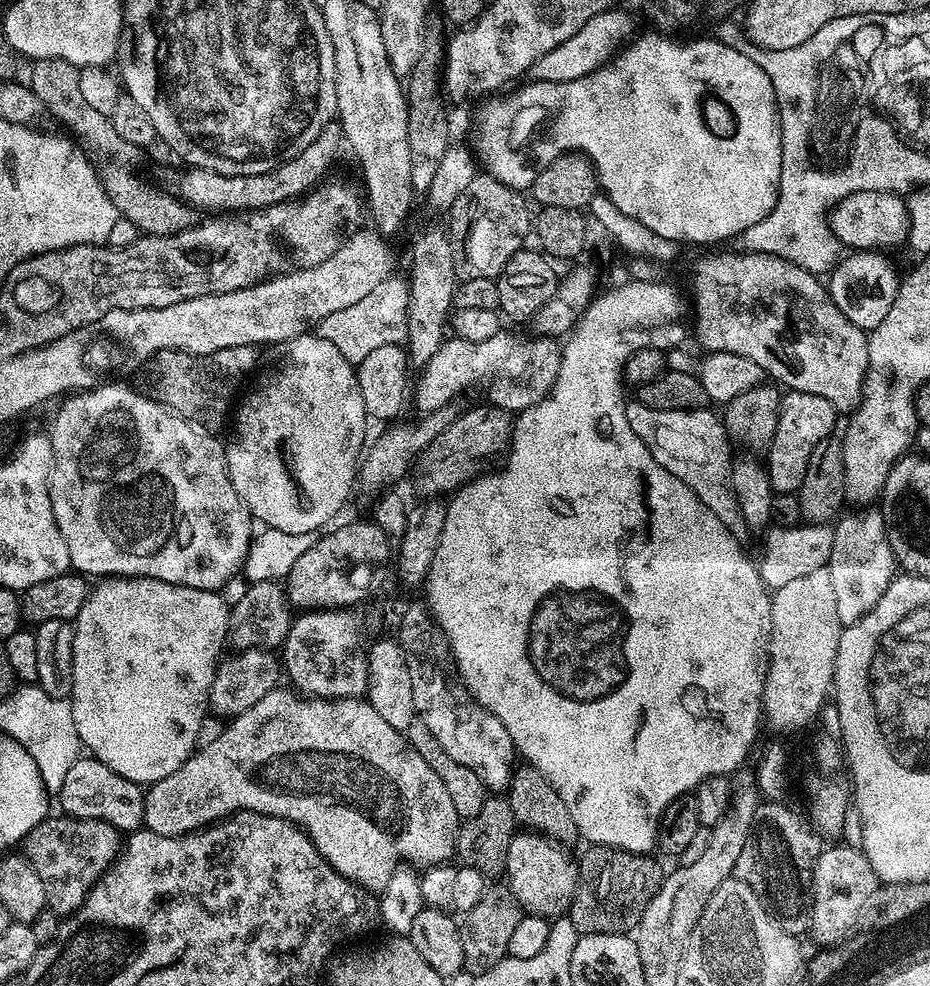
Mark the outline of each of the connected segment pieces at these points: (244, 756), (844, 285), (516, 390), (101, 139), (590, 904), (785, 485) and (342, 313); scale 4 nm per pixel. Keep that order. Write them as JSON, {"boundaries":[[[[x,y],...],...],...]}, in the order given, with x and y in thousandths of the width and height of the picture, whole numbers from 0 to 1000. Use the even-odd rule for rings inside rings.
{"boundaries":[[[[298,696],[286,704],[286,708],[273,712],[265,724],[256,724],[248,727],[249,734],[240,739],[237,747],[226,756],[216,758],[203,767],[202,772],[187,785],[174,789],[169,795],[162,796],[155,805],[155,834],[154,839],[158,843],[171,848],[196,848],[199,846],[211,846],[214,840],[219,840],[223,836],[228,836],[231,832],[235,834],[244,833],[255,826],[274,826],[277,828],[298,828],[303,832],[310,832],[324,840],[331,847],[331,851],[338,854],[338,858],[346,866],[346,870],[363,886],[368,886],[380,898],[388,902],[397,901],[401,907],[413,904],[419,895],[422,885],[431,879],[430,872],[435,872],[435,877],[447,882],[465,882],[476,877],[486,868],[486,863],[490,860],[490,847],[495,844],[497,833],[492,822],[488,822],[488,813],[484,813],[484,805],[480,805],[480,797],[475,797],[475,789],[467,785],[462,773],[441,757],[438,745],[431,739],[419,736],[408,726],[406,720],[396,713],[391,708],[335,708],[330,710],[330,705],[315,700],[313,697]]],[[[916,254],[895,273],[888,284],[890,300],[918,327],[918,331],[937,335],[953,323],[957,310],[968,293],[969,277],[963,277],[963,272],[949,260],[946,254]]],[[[538,336],[531,343],[523,343],[523,347],[505,347],[494,343],[478,344],[473,354],[458,367],[451,378],[452,386],[447,389],[447,414],[448,419],[455,420],[466,418],[472,414],[485,411],[486,405],[494,400],[498,394],[503,394],[508,388],[520,389],[524,385],[529,385],[530,400],[528,409],[532,413],[543,416],[562,416],[572,413],[577,406],[588,402],[594,394],[594,388],[598,385],[598,380],[602,374],[603,350],[595,342],[573,340],[573,345],[568,341],[554,341],[553,338]]],[[[41,61],[33,68],[34,82],[32,82],[32,88],[35,96],[43,102],[46,113],[53,114],[62,125],[70,126],[91,146],[89,149],[96,155],[103,153],[125,154],[128,150],[134,149],[133,142],[127,140],[119,121],[105,116],[105,112],[101,112],[92,104],[84,84],[85,69],[81,69],[70,61]]],[[[639,856],[629,859],[629,864],[622,868],[624,891],[619,894],[619,910],[615,912],[613,932],[617,935],[620,946],[633,949],[640,945],[674,946],[683,942],[690,931],[690,923],[703,911],[710,901],[712,883],[697,866],[686,864],[670,864],[667,860],[657,860],[654,856]]],[[[844,397],[839,404],[839,416],[834,420],[832,444],[826,449],[824,478],[831,500],[857,500],[867,485],[869,470],[878,461],[880,448],[891,445],[899,434],[901,415],[886,402],[866,398]]],[[[413,283],[406,290],[402,290],[402,294],[398,294],[398,298],[385,302],[385,306],[381,306],[378,310],[372,310],[370,314],[363,314],[345,325],[342,340],[351,343],[351,347],[355,347],[371,359],[390,359],[420,346],[422,336],[425,333],[433,334],[439,327],[441,288],[438,283],[434,284]]]]}

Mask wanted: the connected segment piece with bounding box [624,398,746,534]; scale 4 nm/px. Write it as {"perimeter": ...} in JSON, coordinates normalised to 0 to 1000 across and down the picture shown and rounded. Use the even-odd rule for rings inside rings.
{"perimeter":[[[680,404],[672,409],[673,428],[677,428],[677,436],[682,436],[682,440],[686,440],[686,444],[690,444],[690,448],[699,456],[699,460],[709,469],[716,477],[720,477],[720,481],[725,481],[725,485],[729,485],[733,489],[738,489],[738,493],[742,497],[746,497],[746,501],[751,501],[751,505],[761,516],[772,525],[772,529],[776,529],[789,542],[796,542],[796,539],[802,535],[799,522],[796,520],[795,510],[787,498],[784,490],[784,476],[780,473],[778,466],[783,462],[783,454],[778,451],[781,447],[781,436],[776,431],[773,421],[770,422],[766,418],[761,418],[760,413],[747,414],[741,418],[733,416],[703,416],[696,414],[687,404]]]}

